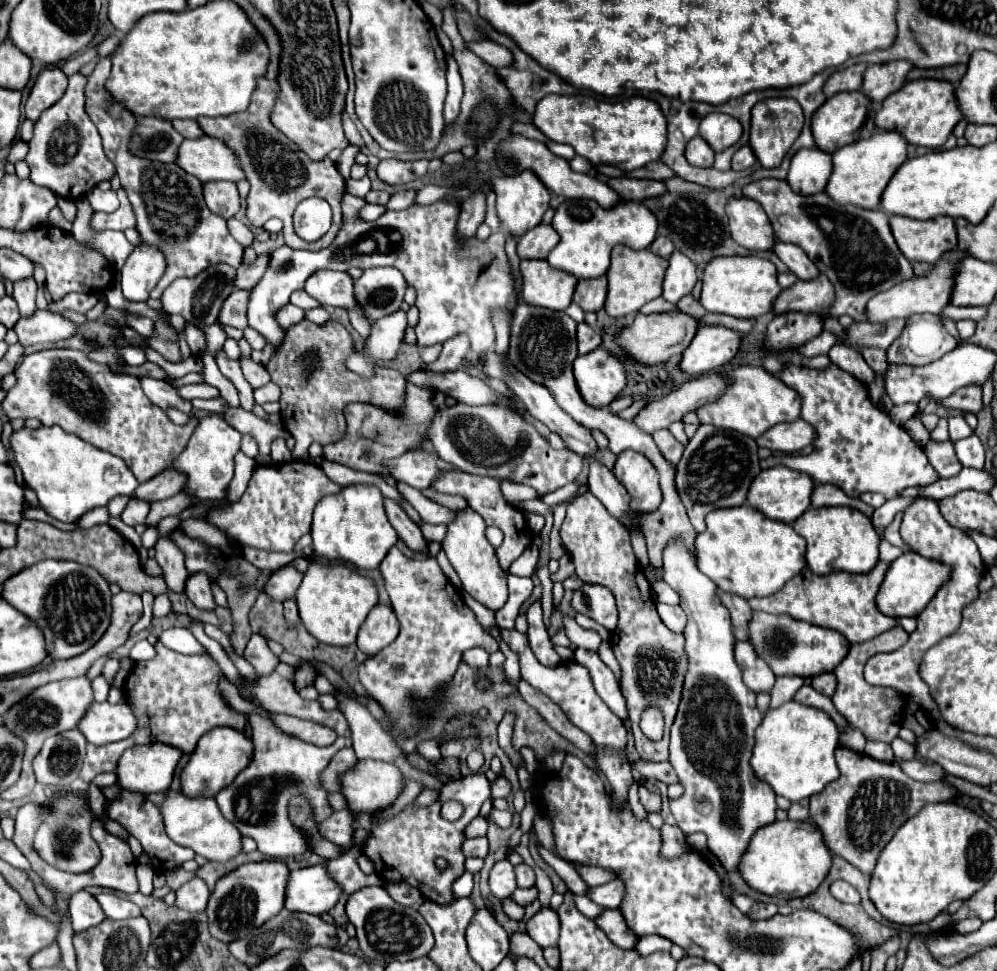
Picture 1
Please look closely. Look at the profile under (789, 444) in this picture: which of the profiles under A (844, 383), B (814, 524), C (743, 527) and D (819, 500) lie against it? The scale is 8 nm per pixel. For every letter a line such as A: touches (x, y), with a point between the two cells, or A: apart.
A: touches (812, 427)
B: apart
C: apart
D: apart

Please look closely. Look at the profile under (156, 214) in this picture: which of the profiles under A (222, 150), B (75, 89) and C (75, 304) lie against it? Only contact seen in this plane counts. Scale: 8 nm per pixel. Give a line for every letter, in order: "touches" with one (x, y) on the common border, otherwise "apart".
A: touches (188, 172)
B: touches (97, 128)
C: apart

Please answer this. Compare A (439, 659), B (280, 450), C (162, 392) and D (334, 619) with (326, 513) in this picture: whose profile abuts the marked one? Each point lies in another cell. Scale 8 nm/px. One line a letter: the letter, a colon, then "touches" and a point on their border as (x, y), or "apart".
A: touches (385, 556)
B: apart
C: apart
D: touches (356, 569)

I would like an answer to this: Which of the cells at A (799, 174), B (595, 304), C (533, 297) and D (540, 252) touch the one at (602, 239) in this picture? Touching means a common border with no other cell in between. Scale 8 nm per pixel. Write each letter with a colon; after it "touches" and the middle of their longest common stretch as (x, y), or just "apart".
A: apart
B: touches (591, 278)
C: touches (561, 270)
D: touches (558, 239)

